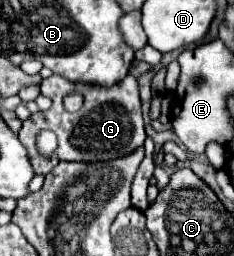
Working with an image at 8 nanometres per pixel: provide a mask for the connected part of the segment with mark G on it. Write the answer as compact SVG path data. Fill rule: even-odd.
M52 75L50 79L44 79L40 83L40 93L52 99L52 107L48 111L36 113L30 119L26 119L18 133L18 139L26 147L36 175L40 175L40 173L48 175L60 161L86 161L86 163L110 161L110 159L126 157L144 145L146 131L144 131L142 111L140 111L138 83L132 75L128 75L126 81L120 81L114 89L98 89L96 85L70 83L58 75ZM74 91L84 97L84 103L76 113L68 113L62 105L62 97L66 97L66 93L74 93ZM40 129L50 129L56 133L56 137L60 137L58 149L48 159L38 155L38 151L34 147L34 139Z

